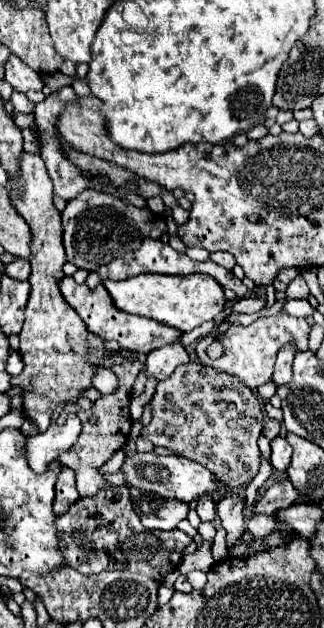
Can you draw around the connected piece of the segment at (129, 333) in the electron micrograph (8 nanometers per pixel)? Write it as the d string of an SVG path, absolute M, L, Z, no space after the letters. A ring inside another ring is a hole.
M66 276L60 282L60 292L62 292L64 300L76 310L76 314L80 314L88 332L92 332L104 340L116 340L120 344L120 348L124 348L124 350L132 350L132 352L140 352L140 354L148 354L152 350L152 348L148 348L148 344L152 344L152 338L154 338L154 320L142 318L142 316L130 316L128 312L118 310L104 286L90 290L90 288L86 288L86 284L76 284L72 276Z

